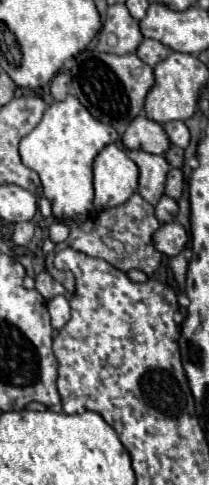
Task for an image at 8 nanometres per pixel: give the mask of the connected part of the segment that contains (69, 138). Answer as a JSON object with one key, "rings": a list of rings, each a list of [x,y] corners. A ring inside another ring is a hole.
{"rings":[[[68,96],[66,100],[48,106],[40,124],[28,136],[22,138],[22,162],[34,172],[38,172],[44,196],[52,202],[52,216],[56,218],[56,222],[64,222],[80,214],[86,216],[94,212],[92,162],[96,154],[106,144],[116,142],[116,138],[116,130],[92,118],[92,114],[74,96]]]}

